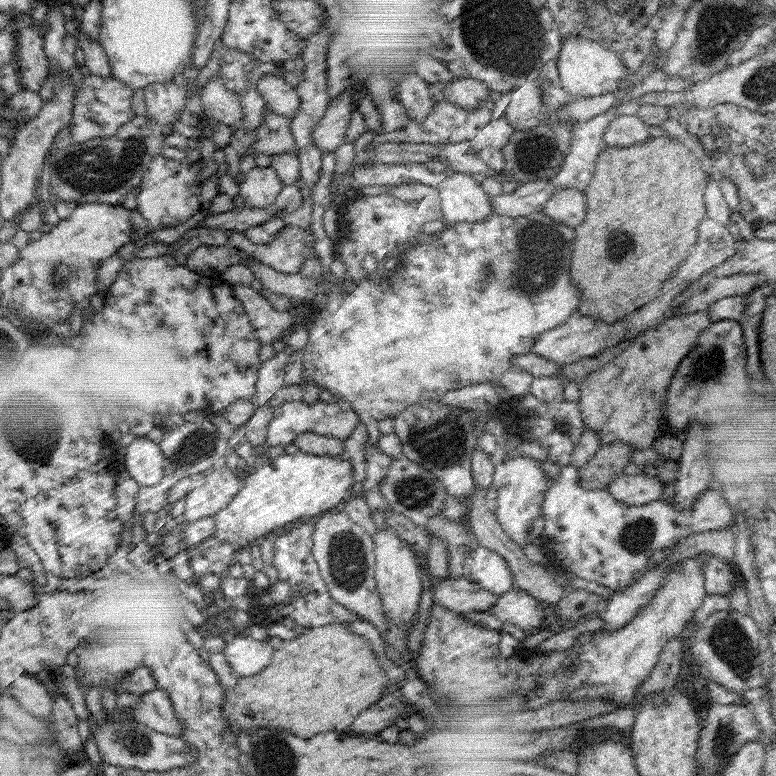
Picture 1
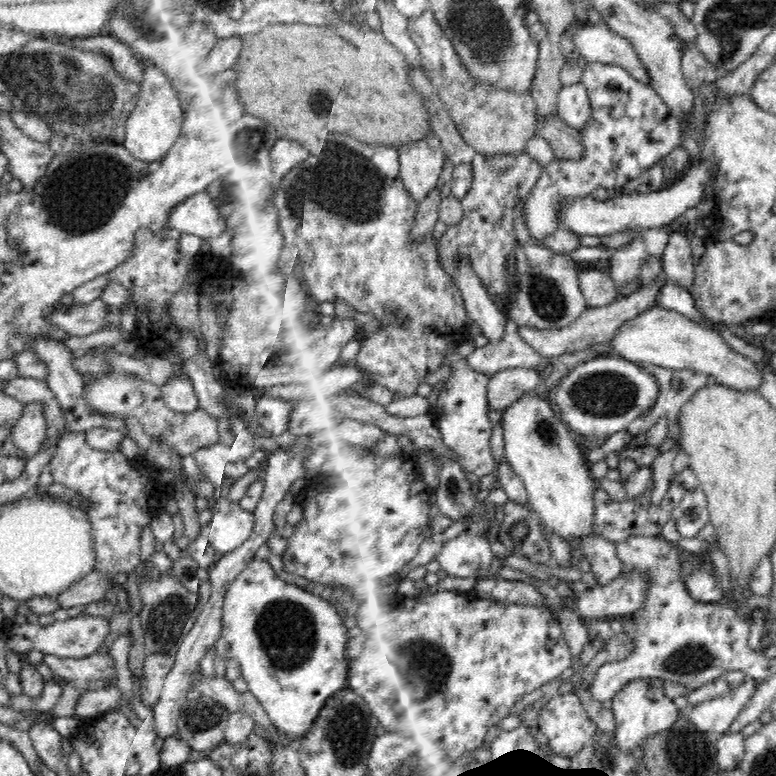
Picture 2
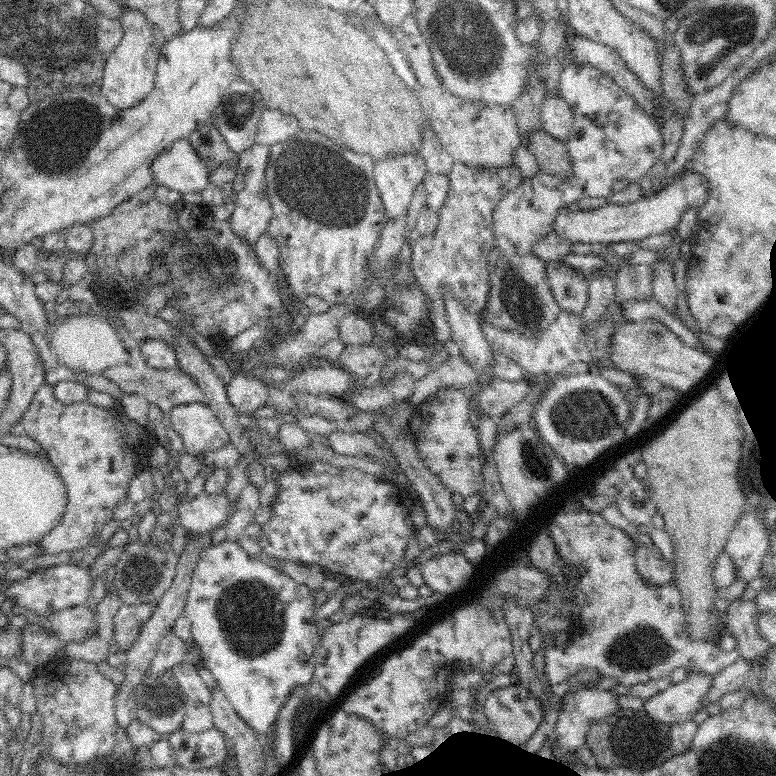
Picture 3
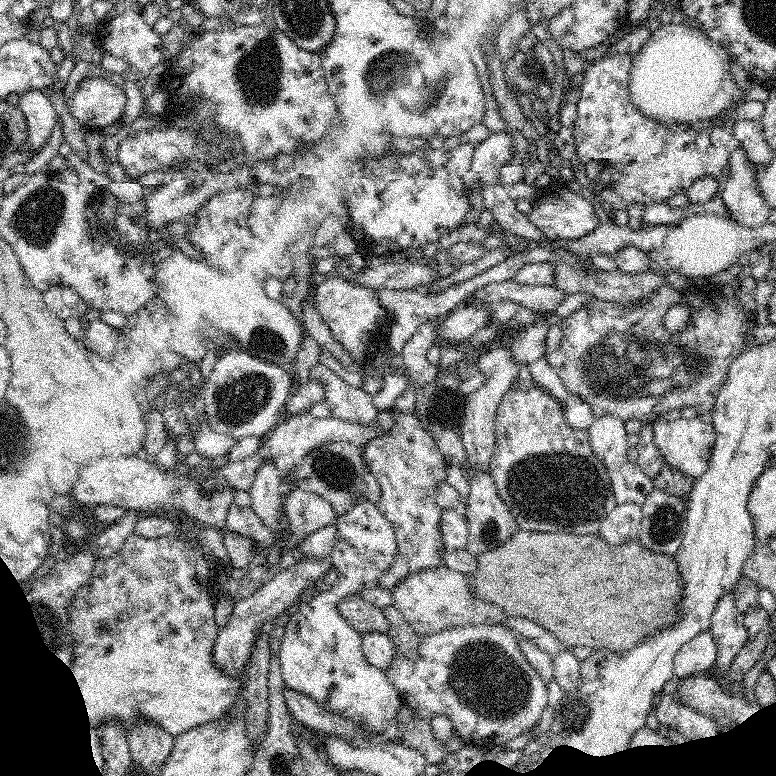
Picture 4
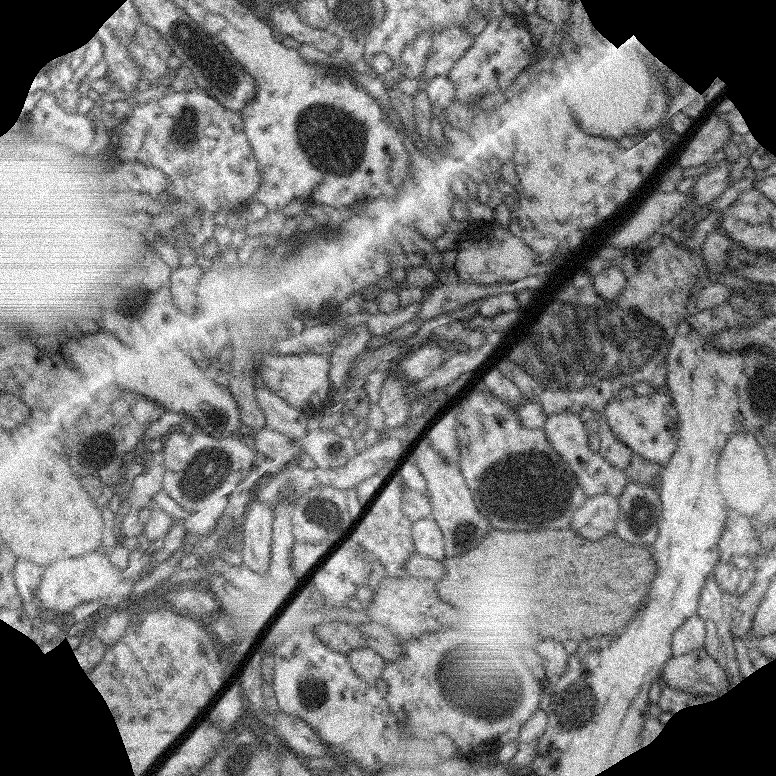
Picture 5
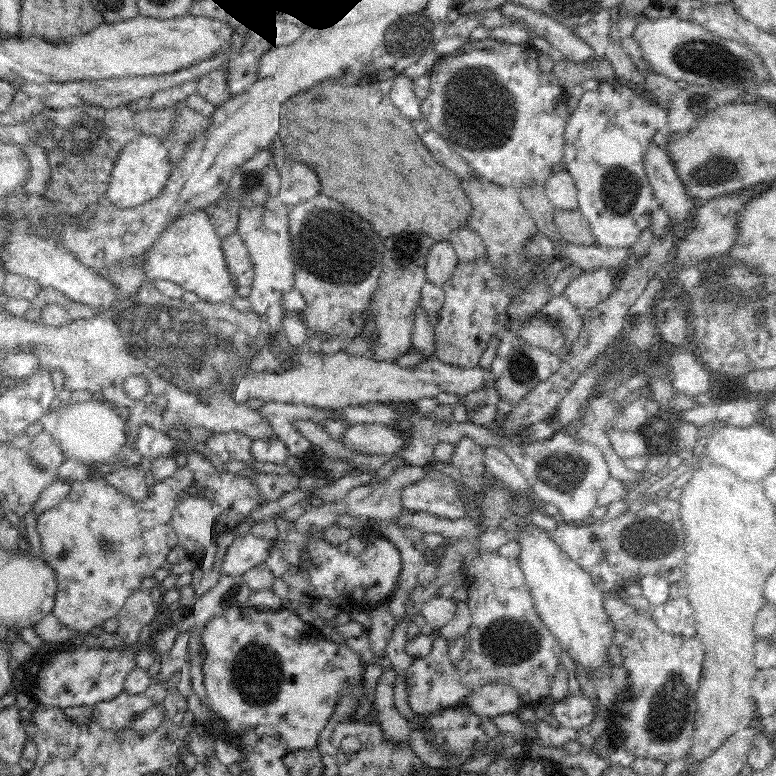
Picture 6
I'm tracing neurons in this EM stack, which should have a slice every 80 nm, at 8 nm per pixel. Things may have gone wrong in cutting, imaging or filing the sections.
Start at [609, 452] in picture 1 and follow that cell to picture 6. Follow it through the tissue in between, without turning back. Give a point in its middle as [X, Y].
[574, 227]

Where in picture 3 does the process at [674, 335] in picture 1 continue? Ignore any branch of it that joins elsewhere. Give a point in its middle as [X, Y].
[483, 137]

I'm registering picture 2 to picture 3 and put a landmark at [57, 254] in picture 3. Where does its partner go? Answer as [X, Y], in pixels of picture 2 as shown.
[84, 309]

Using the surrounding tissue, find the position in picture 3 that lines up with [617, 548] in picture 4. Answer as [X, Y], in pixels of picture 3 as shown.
[294, 108]

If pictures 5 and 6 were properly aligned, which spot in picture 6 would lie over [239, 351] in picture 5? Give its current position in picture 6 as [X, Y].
[472, 543]

